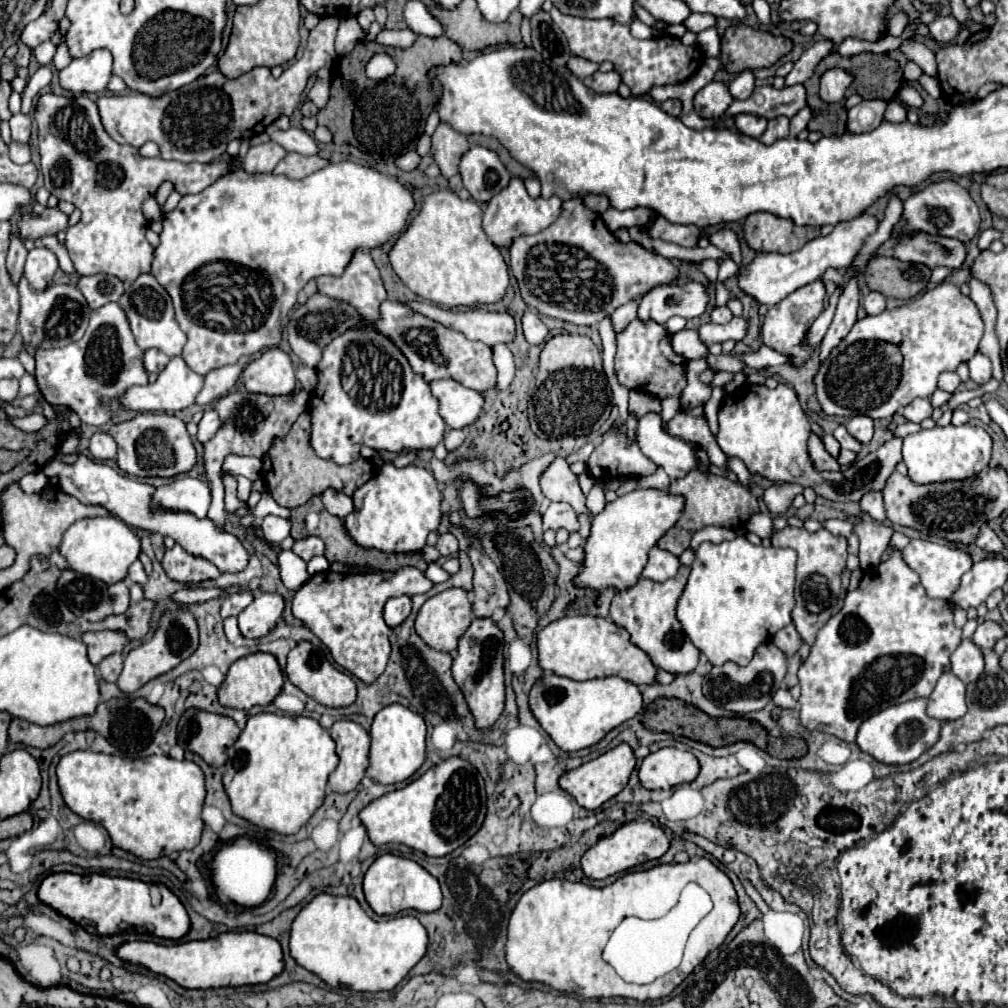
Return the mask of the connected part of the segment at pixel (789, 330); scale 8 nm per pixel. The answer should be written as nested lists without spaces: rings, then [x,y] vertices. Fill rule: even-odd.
[[[821,278],[807,284],[807,286],[797,288],[785,300],[781,300],[779,304],[775,304],[767,310],[763,324],[761,324],[761,342],[769,348],[775,348],[777,352],[795,352],[791,362],[803,364],[811,356],[813,348],[799,348],[799,344],[805,338],[811,322],[823,312],[823,302],[825,302],[825,284],[823,284]]]

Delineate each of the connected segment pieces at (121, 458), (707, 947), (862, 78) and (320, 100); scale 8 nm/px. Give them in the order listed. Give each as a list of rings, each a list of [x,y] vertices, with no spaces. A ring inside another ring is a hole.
[[[141,412],[135,418],[113,424],[107,430],[109,436],[119,446],[117,464],[123,472],[139,478],[171,478],[177,476],[179,470],[187,472],[187,456],[193,456],[193,442],[185,430],[185,422],[177,416],[157,414],[157,412]]]
[[[691,858],[685,864],[659,864],[649,870],[629,872],[609,886],[593,888],[569,880],[545,880],[527,890],[517,902],[507,928],[507,964],[527,982],[543,982],[561,992],[573,992],[583,998],[633,998],[657,1000],[665,998],[679,986],[705,956],[719,948],[739,918],[739,904],[735,888],[725,872],[721,872],[707,858]],[[687,882],[705,888],[713,900],[713,910],[697,924],[687,940],[683,960],[677,970],[657,978],[651,984],[625,982],[603,958],[603,946],[611,932],[627,916],[655,920],[675,906],[675,898]]]
[[[889,54],[851,56],[847,58],[847,72],[853,76],[847,94],[861,94],[865,100],[891,100],[903,84],[903,72]]]
[[[315,78],[315,84],[311,86],[307,98],[309,98],[311,102],[315,102],[315,106],[317,106],[319,110],[323,110],[323,106],[325,106],[327,100],[329,100],[329,82],[327,82],[327,80],[321,80],[321,78]]]

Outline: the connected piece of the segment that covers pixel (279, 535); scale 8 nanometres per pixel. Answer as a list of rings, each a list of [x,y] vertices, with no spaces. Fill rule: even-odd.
[[[267,516],[267,518],[263,518],[261,528],[263,528],[263,532],[265,532],[267,542],[279,544],[279,542],[283,542],[283,540],[289,536],[291,524],[289,524],[289,520],[287,520],[287,518],[279,518],[279,516]]]

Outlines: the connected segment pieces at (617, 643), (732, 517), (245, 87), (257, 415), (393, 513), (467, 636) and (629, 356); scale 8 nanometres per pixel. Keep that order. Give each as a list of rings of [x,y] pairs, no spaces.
[[[565,616],[541,628],[537,634],[537,660],[545,672],[571,680],[619,676],[635,686],[645,686],[655,682],[657,672],[649,656],[631,644],[625,628],[599,616]]]
[[[691,470],[687,476],[673,480],[669,486],[669,494],[677,494],[685,498],[685,508],[681,512],[681,518],[673,528],[667,530],[667,534],[657,542],[659,548],[671,552],[671,554],[681,554],[683,550],[689,548],[691,536],[697,532],[697,528],[707,528],[707,526],[725,526],[725,528],[737,528],[743,526],[755,512],[759,512],[757,498],[751,496],[751,492],[737,484],[731,482],[729,478],[721,478],[715,474],[705,474],[699,470]]]
[[[323,16],[319,24],[309,32],[309,44],[303,56],[291,64],[275,80],[269,68],[253,68],[251,72],[231,80],[221,72],[211,72],[195,82],[151,98],[139,92],[99,96],[97,108],[105,132],[119,144],[131,144],[141,148],[145,142],[157,142],[163,160],[179,162],[213,162],[225,154],[225,148],[235,138],[253,138],[265,130],[279,116],[291,116],[295,106],[301,102],[301,94],[307,86],[309,76],[313,76],[325,64],[335,62],[333,40],[337,34],[339,20],[333,16]]]
[[[235,390],[231,394],[219,398],[215,406],[227,406],[227,420],[225,420],[225,424],[221,424],[221,428],[213,436],[213,440],[209,440],[205,444],[203,458],[205,458],[207,478],[209,478],[209,484],[213,488],[213,492],[211,492],[211,508],[209,508],[207,518],[219,530],[223,530],[225,522],[227,522],[227,518],[225,518],[227,512],[225,512],[224,508],[224,486],[221,479],[221,466],[223,466],[225,456],[227,454],[237,454],[237,456],[263,458],[267,454],[267,450],[271,448],[273,438],[277,434],[285,436],[291,430],[297,416],[307,410],[309,394],[305,390],[301,390],[301,392],[293,392],[291,396],[265,396],[265,394],[251,394],[251,392]]]
[[[383,464],[367,484],[353,492],[353,504],[355,510],[343,520],[349,538],[361,548],[375,548],[387,554],[421,550],[427,534],[437,530],[441,520],[439,484],[431,472],[413,464],[405,468]]]
[[[473,618],[471,626],[459,638],[457,656],[453,658],[453,666],[451,666],[453,680],[461,688],[463,696],[467,700],[469,712],[475,720],[475,728],[479,728],[479,730],[491,728],[503,712],[503,704],[505,704],[503,644],[505,644],[503,632],[497,628],[497,624],[491,618],[487,618],[487,620]]]
[[[633,320],[621,334],[617,334],[615,370],[623,386],[627,386],[629,390],[647,390],[647,394],[657,398],[681,396],[687,384],[687,362],[673,352],[669,334],[661,324],[639,324],[639,320]]]

